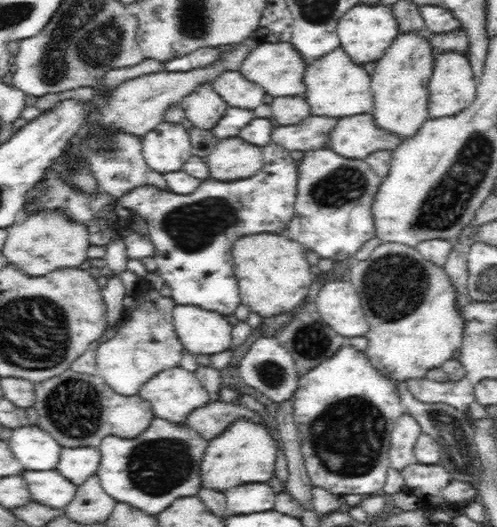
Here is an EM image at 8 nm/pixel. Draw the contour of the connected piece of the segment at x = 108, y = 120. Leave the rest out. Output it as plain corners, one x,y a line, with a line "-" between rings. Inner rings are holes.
235,44
233,48
224,50
217,62
204,67
185,72
158,72
123,81
122,85
106,96
92,117
106,126
121,128
143,138
148,131
152,131
160,122
165,121
165,113
170,106
179,104
198,84
206,80
213,82
224,71
239,71
240,63
248,57
250,49
252,49
250,45

